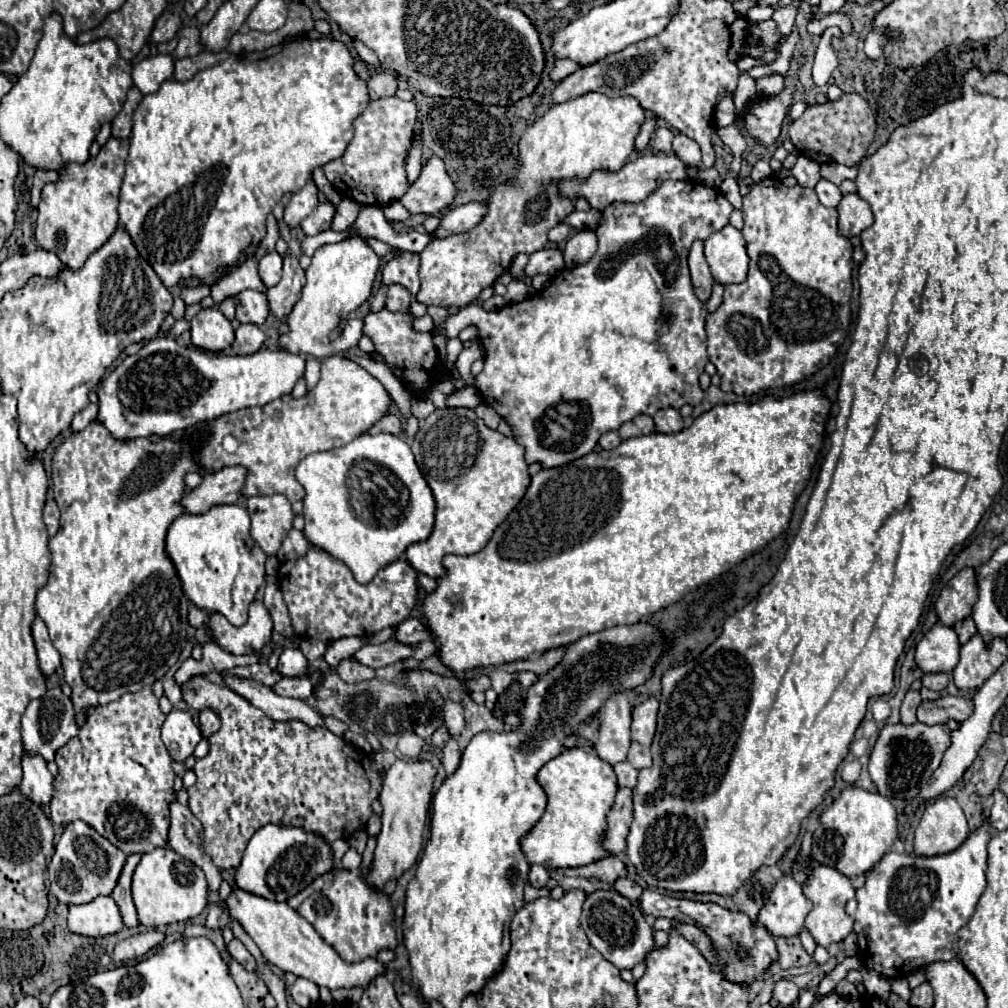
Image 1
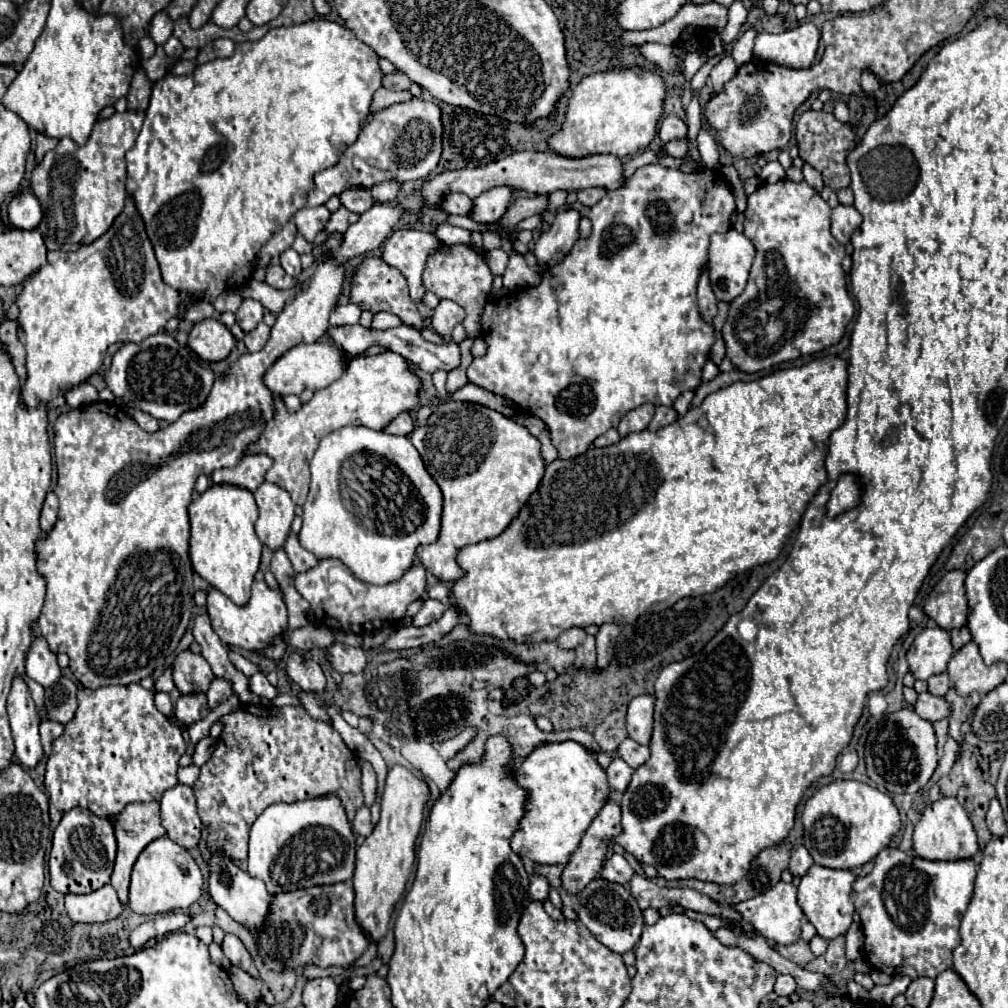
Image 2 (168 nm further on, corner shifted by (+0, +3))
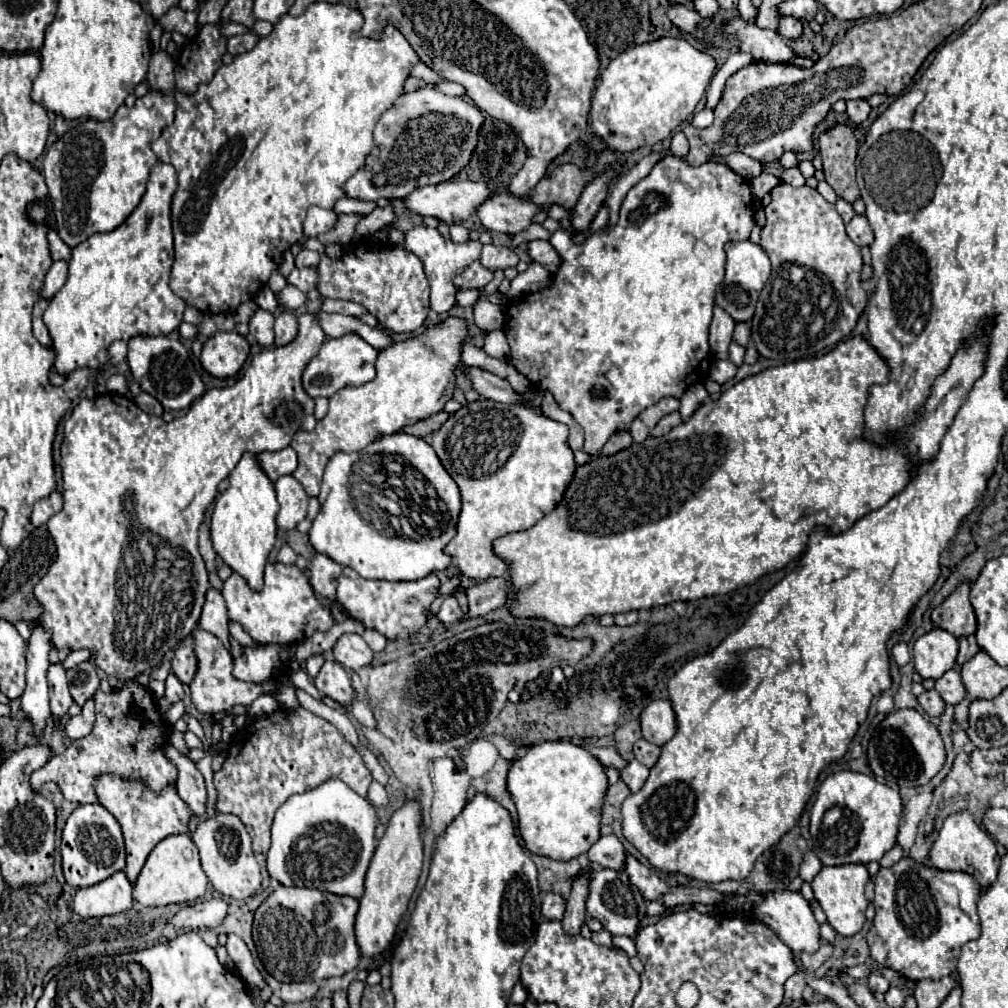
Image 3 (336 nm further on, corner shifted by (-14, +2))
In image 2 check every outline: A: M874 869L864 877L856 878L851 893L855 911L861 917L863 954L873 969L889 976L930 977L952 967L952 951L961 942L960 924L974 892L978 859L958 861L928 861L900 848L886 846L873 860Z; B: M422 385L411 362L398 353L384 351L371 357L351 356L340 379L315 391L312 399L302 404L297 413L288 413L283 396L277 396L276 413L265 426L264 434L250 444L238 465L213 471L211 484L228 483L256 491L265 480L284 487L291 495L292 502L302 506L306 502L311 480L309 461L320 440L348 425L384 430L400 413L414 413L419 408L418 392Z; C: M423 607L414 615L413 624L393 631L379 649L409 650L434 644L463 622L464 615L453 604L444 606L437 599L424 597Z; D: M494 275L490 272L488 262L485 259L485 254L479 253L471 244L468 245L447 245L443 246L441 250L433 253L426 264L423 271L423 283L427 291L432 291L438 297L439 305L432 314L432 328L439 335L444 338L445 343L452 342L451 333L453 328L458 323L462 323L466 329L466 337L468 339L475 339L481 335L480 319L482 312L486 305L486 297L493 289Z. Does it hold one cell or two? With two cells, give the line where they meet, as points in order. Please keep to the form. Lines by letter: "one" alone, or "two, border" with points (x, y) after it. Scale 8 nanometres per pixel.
A: one
B: two, border (246, 454), (264, 452), (272, 460), (272, 464), (264, 477), (265, 479)
C: two, border (447, 606), (434, 622), (424, 626), (412, 624)
D: two, border (439, 300), (448, 298), (457, 302), (464, 309), (463, 323)

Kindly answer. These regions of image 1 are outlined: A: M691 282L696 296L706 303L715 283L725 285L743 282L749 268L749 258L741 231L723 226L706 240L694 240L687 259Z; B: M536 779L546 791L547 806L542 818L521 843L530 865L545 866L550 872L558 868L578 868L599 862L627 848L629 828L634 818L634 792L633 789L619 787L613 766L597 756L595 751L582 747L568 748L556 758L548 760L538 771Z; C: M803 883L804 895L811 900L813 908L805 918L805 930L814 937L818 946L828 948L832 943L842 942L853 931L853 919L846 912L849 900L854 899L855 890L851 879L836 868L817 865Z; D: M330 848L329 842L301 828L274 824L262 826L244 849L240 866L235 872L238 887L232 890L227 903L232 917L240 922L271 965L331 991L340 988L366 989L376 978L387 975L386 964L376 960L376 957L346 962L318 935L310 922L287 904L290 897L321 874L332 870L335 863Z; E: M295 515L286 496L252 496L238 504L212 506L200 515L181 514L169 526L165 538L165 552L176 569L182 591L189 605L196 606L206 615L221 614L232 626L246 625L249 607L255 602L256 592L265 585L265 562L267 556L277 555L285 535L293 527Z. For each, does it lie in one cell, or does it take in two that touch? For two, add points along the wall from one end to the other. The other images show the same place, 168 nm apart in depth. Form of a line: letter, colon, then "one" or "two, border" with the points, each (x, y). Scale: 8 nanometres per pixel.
A: two, border (704, 241), (703, 256), (715, 282)
B: two, border (619, 787), (606, 817), (607, 830), (602, 840), (603, 846), (611, 854)
C: one
D: two, border (237, 888), (240, 887), (245, 891), (267, 899), (286, 902)
E: two, border (243, 502), (250, 520), (249, 533), (267, 555)

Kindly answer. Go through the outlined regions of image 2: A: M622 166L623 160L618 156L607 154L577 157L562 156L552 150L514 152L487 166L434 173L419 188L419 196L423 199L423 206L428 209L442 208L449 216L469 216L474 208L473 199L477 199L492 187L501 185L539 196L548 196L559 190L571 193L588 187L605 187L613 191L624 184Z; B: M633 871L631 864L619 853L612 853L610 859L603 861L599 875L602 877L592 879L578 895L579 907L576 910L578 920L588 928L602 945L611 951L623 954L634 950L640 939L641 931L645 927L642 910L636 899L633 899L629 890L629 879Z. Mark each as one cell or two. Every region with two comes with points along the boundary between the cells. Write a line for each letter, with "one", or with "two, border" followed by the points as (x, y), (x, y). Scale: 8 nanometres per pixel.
A: two, border (472, 200), (463, 192), (452, 192), (443, 199), (440, 204), (441, 207)
B: two, border (601, 878), (622, 883), (628, 888)

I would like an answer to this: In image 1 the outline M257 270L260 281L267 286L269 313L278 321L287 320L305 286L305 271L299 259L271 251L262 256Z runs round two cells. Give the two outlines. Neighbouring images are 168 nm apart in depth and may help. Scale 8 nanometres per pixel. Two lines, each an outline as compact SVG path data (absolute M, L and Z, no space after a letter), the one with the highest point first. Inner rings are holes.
M271 251L257 264L258 274L260 281L267 287L276 286L281 280L281 274L283 269L283 256L277 254L276 251Z
M285 255L281 280L276 286L267 287L265 292L269 304L269 313L278 321L287 320L296 302L300 300L305 286L305 271L299 259Z

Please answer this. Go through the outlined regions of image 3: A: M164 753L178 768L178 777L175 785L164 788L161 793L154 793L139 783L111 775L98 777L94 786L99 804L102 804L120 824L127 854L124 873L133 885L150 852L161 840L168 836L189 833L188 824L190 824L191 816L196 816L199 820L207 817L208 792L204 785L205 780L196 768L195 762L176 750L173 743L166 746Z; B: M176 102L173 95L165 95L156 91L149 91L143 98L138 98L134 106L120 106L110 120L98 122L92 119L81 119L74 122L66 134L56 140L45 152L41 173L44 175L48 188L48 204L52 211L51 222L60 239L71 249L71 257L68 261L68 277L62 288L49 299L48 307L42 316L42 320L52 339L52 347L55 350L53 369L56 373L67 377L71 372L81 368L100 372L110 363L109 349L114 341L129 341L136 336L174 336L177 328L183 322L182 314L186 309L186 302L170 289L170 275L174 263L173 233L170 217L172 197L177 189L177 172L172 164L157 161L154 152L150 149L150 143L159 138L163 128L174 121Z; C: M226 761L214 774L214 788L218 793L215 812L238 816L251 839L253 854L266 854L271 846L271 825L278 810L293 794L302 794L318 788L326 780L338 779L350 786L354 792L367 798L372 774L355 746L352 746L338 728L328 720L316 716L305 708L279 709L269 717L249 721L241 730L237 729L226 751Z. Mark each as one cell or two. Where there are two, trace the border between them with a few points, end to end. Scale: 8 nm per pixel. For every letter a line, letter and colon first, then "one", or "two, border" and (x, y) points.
A: two, border (175, 785), (177, 795), (184, 802), (191, 815)
B: two, border (157, 161), (149, 171), (139, 202), (125, 219), (110, 231), (92, 233), (71, 249)
C: one

